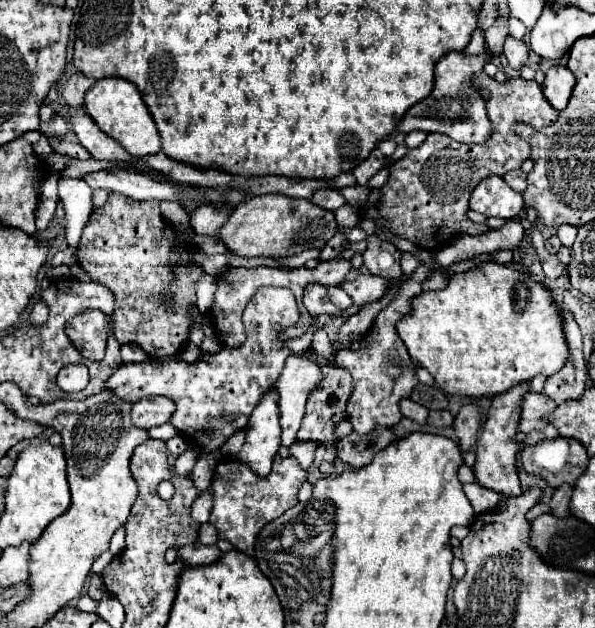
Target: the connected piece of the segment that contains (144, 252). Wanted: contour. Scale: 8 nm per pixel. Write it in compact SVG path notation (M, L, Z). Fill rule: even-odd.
M110 193L108 201L94 209L86 229L82 231L78 245L78 261L88 271L92 281L104 283L114 291L116 307L112 317L102 311L80 313L72 321L68 321L66 333L74 341L74 345L88 359L102 359L104 345L110 335L114 335L120 343L136 343L150 357L176 357L182 351L182 345L188 343L190 331L196 325L194 309L196 309L196 283L204 275L202 267L192 259L192 251L188 247L178 245L176 231L164 221L160 213L158 201L134 201L124 197L122 193ZM170 253L178 255L178 263L170 265Z

